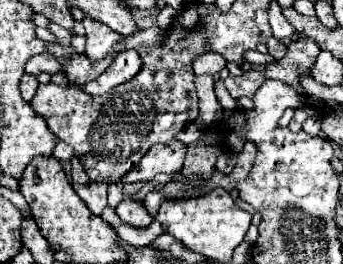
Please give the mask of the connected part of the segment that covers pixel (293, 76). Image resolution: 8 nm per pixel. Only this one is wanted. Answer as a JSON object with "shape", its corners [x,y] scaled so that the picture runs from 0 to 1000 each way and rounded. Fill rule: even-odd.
{"shape":[[[872,144],[866,159],[843,159],[837,205],[808,242],[778,250],[773,295],[802,295],[819,311],[837,311],[866,348],[883,356],[883,341],[872,333],[872,273],[901,273],[918,220],[930,212],[930,197],[936,197],[930,174],[907,152]]]}

